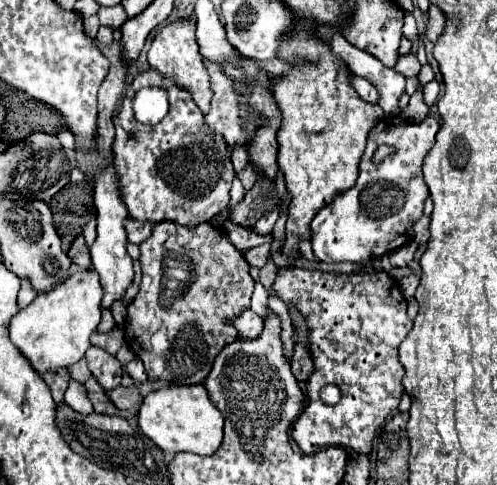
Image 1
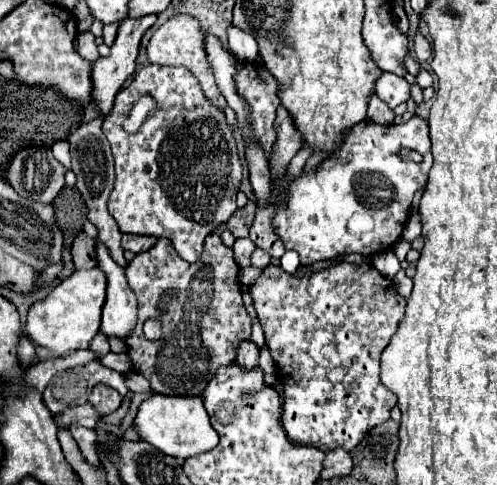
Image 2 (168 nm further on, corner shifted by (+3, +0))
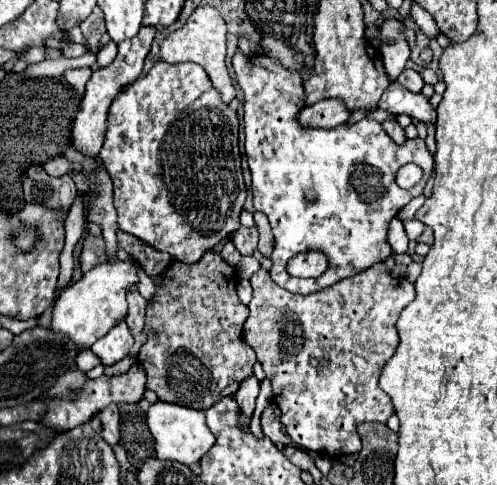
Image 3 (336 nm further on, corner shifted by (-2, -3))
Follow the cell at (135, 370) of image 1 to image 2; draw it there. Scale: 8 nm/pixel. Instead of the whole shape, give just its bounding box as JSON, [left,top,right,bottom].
[42,360,128,414]

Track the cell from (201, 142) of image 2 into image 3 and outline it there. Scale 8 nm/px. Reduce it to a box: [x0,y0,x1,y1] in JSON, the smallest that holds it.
[99,61,247,265]

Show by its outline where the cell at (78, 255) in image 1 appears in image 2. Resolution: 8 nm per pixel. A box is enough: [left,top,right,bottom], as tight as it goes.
[72,232,96,270]

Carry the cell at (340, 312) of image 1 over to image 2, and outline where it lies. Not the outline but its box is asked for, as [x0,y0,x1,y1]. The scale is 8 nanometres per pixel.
[250,264,406,452]

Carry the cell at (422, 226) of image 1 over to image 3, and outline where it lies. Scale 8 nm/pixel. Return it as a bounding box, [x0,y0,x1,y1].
[403,219,425,239]

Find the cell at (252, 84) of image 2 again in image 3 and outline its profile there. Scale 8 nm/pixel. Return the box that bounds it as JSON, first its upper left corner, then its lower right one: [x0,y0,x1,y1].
[233,51,433,293]

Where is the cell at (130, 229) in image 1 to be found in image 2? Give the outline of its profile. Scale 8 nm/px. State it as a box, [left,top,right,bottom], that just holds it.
[122,234,156,252]

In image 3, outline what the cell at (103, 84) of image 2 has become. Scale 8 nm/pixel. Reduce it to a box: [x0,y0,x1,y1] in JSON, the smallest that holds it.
[71,27,155,157]

